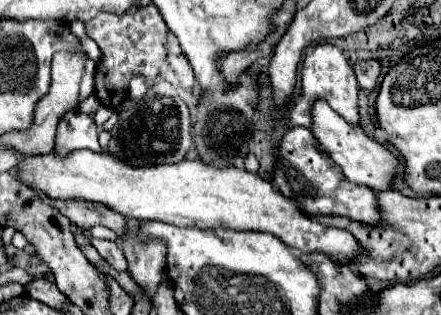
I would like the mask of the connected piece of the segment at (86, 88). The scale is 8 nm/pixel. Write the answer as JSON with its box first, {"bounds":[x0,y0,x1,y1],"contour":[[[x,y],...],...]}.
{"bounds":[80,57,96,101],"contour":[[[84,57],[84,75],[82,75],[82,83],[80,83],[80,101],[84,101],[88,95],[94,93],[94,73],[96,73],[96,63],[88,57]]]}

